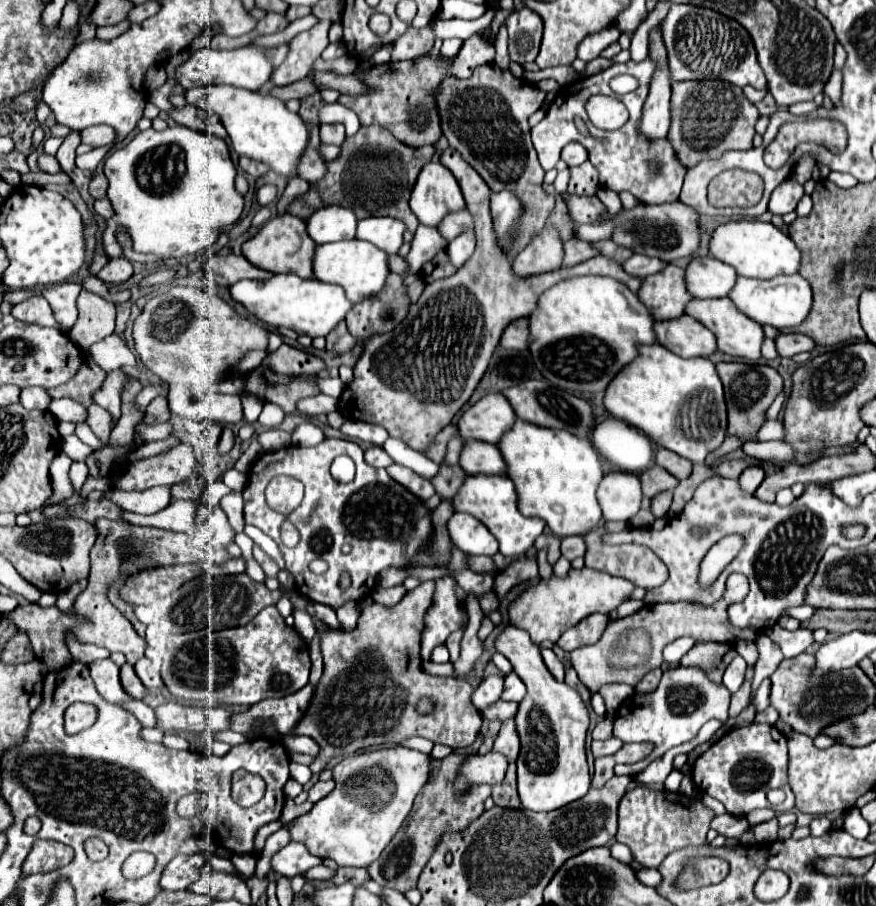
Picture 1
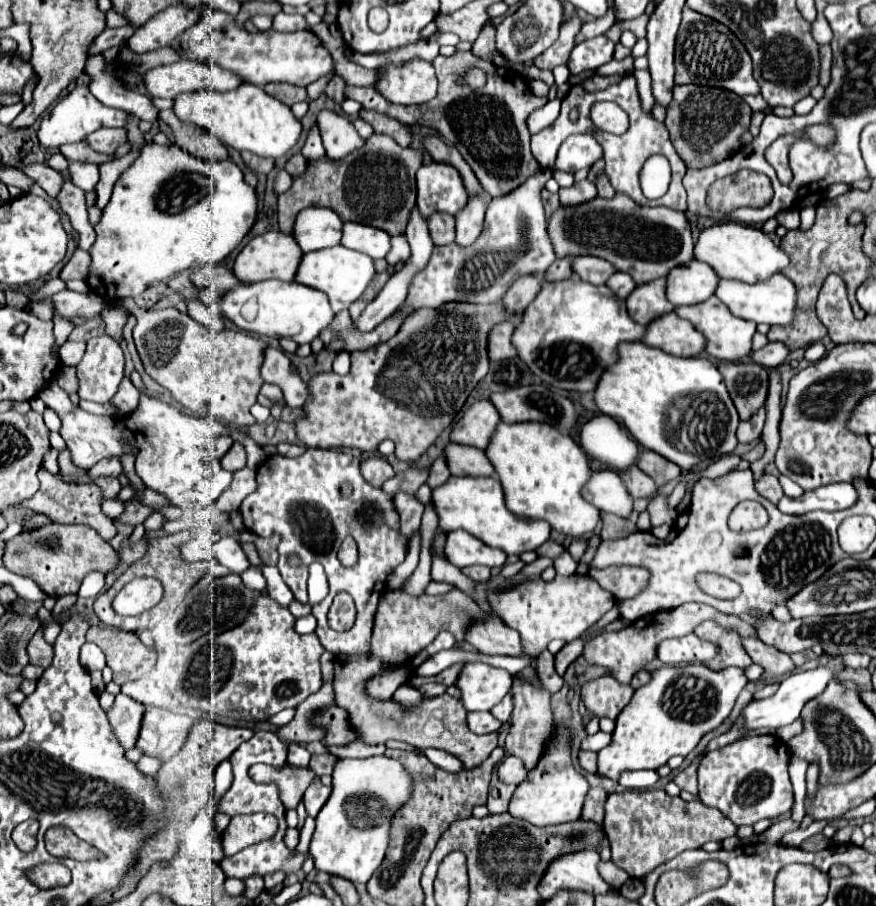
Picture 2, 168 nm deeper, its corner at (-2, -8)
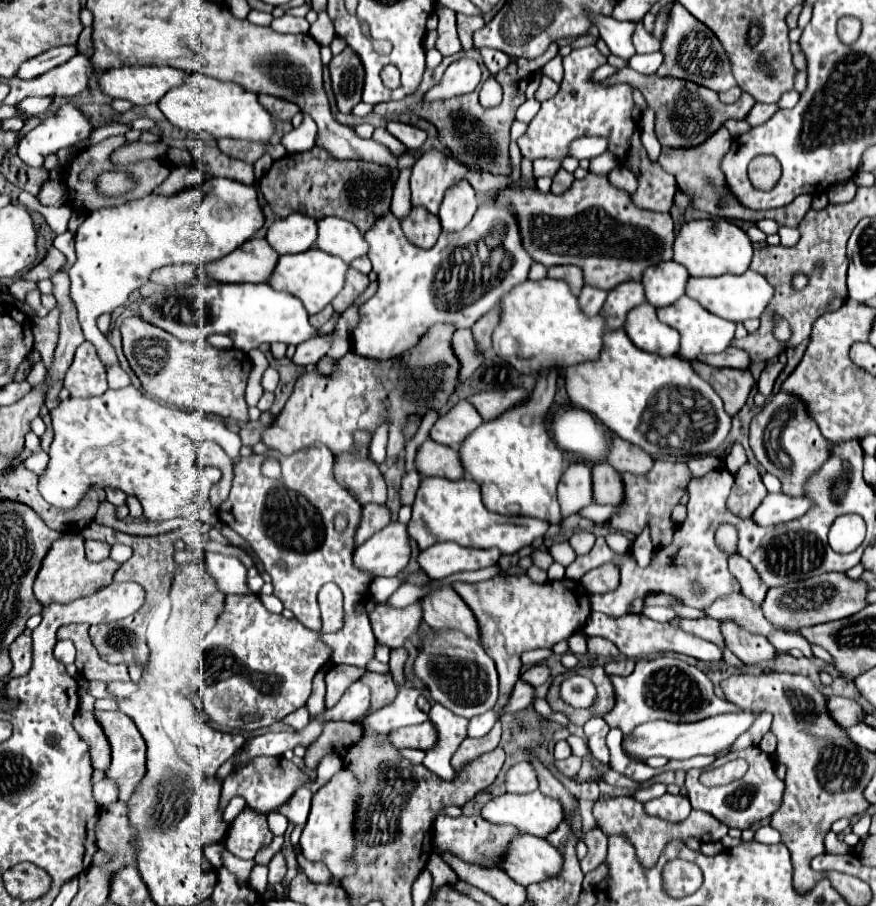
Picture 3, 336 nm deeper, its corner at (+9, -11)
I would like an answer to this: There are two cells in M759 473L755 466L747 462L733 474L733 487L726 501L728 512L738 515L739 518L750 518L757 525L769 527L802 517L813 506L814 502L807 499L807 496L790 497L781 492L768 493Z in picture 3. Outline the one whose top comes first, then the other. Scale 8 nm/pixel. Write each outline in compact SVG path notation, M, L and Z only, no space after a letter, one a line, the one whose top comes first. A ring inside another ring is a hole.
M745 463L735 474L734 483L726 501L728 512L739 518L750 518L768 494L760 471L751 463Z
M769 492L750 519L763 527L788 523L792 519L802 517L813 504L807 496L790 497L781 492Z

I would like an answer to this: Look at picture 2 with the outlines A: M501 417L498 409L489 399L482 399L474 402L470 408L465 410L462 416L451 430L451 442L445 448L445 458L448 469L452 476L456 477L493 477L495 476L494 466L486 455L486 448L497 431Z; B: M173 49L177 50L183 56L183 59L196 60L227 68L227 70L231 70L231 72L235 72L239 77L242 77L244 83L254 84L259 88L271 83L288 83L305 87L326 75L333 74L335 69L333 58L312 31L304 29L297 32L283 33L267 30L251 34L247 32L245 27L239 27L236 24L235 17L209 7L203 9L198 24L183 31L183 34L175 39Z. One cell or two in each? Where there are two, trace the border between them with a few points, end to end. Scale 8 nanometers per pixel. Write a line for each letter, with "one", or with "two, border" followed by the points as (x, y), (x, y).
A: two, border (451, 441), (468, 445), (485, 450)
B: one

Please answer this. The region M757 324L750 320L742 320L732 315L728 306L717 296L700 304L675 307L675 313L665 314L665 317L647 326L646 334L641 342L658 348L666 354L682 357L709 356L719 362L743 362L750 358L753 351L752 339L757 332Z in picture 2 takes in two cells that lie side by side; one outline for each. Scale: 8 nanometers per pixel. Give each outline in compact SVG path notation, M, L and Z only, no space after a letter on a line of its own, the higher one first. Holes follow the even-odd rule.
M712 296L709 301L700 304L675 307L675 313L682 319L692 323L696 330L702 332L707 339L706 356L719 362L743 362L750 358L753 351L752 339L757 332L757 324L750 320L742 320L732 315L728 306L717 296Z
M668 313L665 317L652 321L647 326L641 342L672 356L682 358L706 356L706 336L696 330L691 322L680 318L676 313Z

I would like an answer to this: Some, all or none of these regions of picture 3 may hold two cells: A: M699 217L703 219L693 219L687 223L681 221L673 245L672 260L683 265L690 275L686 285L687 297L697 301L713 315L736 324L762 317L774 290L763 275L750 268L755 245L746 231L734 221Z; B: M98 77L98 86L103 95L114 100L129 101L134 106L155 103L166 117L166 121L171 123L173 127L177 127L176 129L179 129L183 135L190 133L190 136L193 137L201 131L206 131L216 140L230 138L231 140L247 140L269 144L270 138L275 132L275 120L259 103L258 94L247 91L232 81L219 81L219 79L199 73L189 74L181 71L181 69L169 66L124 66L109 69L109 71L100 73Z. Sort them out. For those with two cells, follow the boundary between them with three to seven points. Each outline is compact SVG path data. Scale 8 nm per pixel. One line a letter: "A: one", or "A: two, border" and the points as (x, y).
A: two, border (750, 268), (740, 274), (725, 272), (716, 276), (690, 276)
B: two, border (186, 73), (181, 83), (169, 88), (158, 99), (156, 104)

